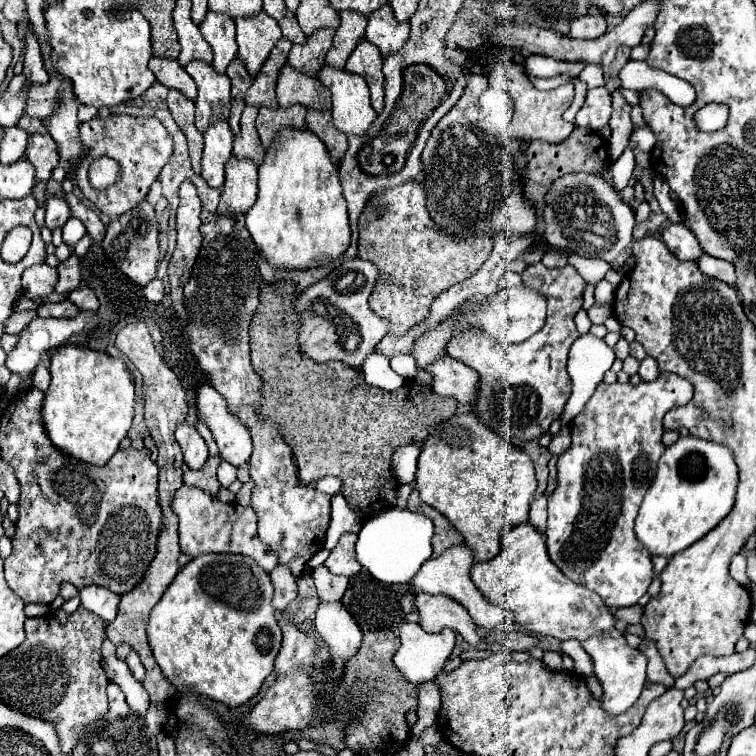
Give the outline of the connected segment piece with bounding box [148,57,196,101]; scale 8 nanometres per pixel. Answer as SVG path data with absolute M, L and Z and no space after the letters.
M152 57L148 67L150 67L150 71L156 75L156 79L164 87L178 89L190 101L196 99L196 83L188 77L188 73L184 71L184 67L178 61L162 59L162 57Z

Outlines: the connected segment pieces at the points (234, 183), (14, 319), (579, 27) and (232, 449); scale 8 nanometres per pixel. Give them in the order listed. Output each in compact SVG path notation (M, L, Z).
M230 157L226 165L226 183L218 205L218 215L244 215L258 197L258 165Z
M18 311L18 313L12 313L6 321L6 333L14 333L18 335L34 317L37 317L37 311Z
M594 13L594 15L584 15L576 19L570 27L570 37L572 39L598 39L606 31L608 31L608 25L606 25L604 15Z
M200 383L196 387L196 411L198 419L202 419L212 431L220 457L234 467L244 465L250 459L252 449L250 433L240 421L236 421L236 417L232 417L232 413L228 413L224 397L220 397L210 385Z

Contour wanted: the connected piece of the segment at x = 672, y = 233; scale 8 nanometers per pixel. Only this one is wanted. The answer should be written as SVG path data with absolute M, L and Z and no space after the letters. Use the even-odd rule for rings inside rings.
M670 223L668 227L662 229L662 239L666 247L680 259L680 261L696 261L700 257L702 249L700 243L696 241L694 233L682 223Z

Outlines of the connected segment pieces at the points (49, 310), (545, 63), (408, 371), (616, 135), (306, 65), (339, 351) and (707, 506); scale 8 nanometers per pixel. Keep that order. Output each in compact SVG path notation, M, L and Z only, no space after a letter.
M62 301L62 303L44 303L38 307L38 317L48 319L48 317L66 317L72 319L80 313L80 309L76 309L76 305L72 305L72 301Z
M530 55L524 63L526 73L534 77L552 77L560 73L570 73L570 75L580 75L580 71L586 67L582 61L560 61L554 57L544 57L544 55Z
M408 353L392 357L390 365L392 365L392 369L394 369L398 375L408 377L408 379L412 379L412 377L416 375L416 371L418 371L418 369L416 369L416 365L414 365L414 361L408 357Z
M612 91L612 109L614 109L610 115L612 137L608 139L608 155L612 161L616 161L620 157L620 153L626 149L630 131L634 129L634 125L630 121L632 107L626 103L626 99L622 97L620 91Z
M320 29L306 39L306 45L294 45L288 55L288 65L296 71L316 77L318 71L326 65L326 53L332 47L334 29Z
M360 257L344 261L334 269L334 275L318 281L296 297L298 327L298 347L302 353L312 357L316 363L342 361L352 369L360 369L364 359L374 351L376 343L386 335L388 323L376 317L368 307L368 297L374 289L378 277L378 267Z
M684 435L658 459L652 487L644 495L636 517L638 541L652 553L672 557L712 531L732 509L738 485L738 467L732 451L708 439Z

